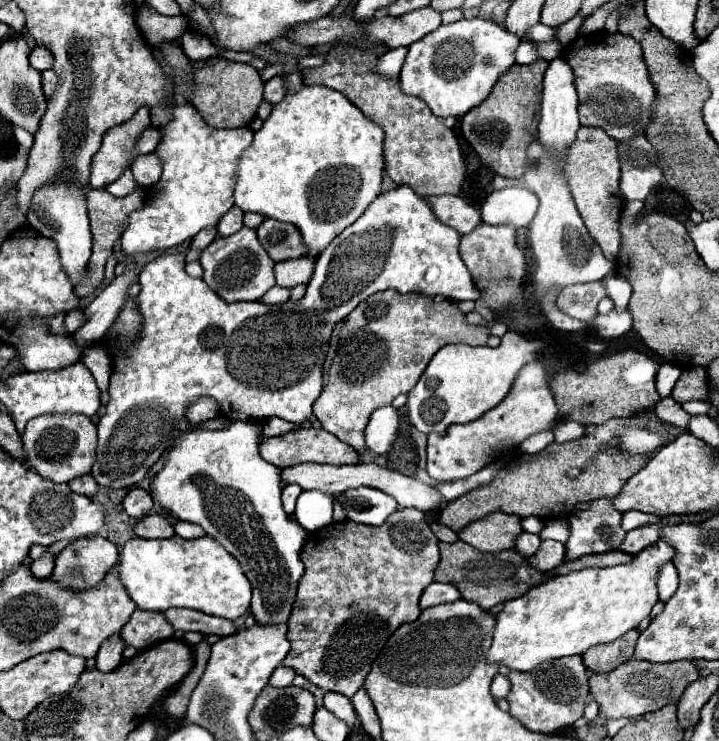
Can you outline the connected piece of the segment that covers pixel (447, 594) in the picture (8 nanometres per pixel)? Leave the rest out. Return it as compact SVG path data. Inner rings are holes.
M430 583L420 599L420 607L428 609L434 605L442 605L442 603L452 603L460 599L460 591L456 587L452 587L452 583Z

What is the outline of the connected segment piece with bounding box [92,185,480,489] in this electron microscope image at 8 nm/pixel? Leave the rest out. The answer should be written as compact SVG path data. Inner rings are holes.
M400 185L392 191L386 191L382 195L378 195L370 207L364 211L364 215L350 227L346 227L318 257L316 257L316 271L308 283L308 291L304 295L304 299L300 299L298 303L294 301L286 301L282 305L264 305L260 301L250 301L250 303L226 303L224 299L220 299L206 283L204 279L194 279L190 277L186 271L184 271L184 255L182 253L164 253L160 257L156 257L154 261L150 261L144 271L140 273L140 285L142 285L142 291L138 295L138 307L140 307L140 313L144 315L144 329L142 329L142 337L138 339L138 343L134 343L130 349L122 351L122 355L114 355L112 357L112 363L114 363L114 369L112 369L112 375L110 375L108 392L110 400L106 405L106 413L104 417L100 417L98 421L98 451L96 451L96 463L92 467L92 475L96 479L98 485L104 485L104 487L112 487L112 489L122 489L122 487L134 487L138 485L144 475L148 473L148 469L160 459L162 455L162 437L164 435L170 435L174 433L174 427L180 423L180 419L184 419L184 413L186 413L186 407L196 401L198 397L214 397L220 405L220 411L224 417L228 417L230 421L234 419L242 419L242 421L264 421L264 419L270 419L270 417L280 417L280 419L286 419L290 423L304 423L304 419L310 417L312 413L312 403L318 399L318 395L322 393L322 363L324 363L324 357L328 353L328 341L330 341L330 333L334 329L334 325L338 321L342 321L344 317L348 317L352 313L354 307L358 307L358 303L362 303L366 297L370 297L372 293L378 293L378 291L384 291L384 289L396 289L400 293L420 293L420 295L426 295L426 297L436 297L436 295L442 295L450 301L464 301L464 299L472 299L476 301L480 297L480 291L474 287L474 281L470 277L470 271L468 267L464 265L464 261L460 259L460 253L458 253L458 245L460 245L460 233L448 225L442 225L440 219L436 219L430 203L426 197L418 195L412 187L408 185Z

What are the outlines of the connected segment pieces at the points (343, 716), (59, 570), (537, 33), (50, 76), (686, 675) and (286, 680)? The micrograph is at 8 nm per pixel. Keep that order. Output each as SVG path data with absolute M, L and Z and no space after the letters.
M326 693L324 697L324 707L334 713L340 721L344 721L346 725L356 725L358 723L358 715L354 713L354 705L348 697L340 695L340 693Z
M100 535L82 537L56 555L52 577L64 587L84 591L96 587L116 563L118 547L112 541Z
M539 22L531 28L526 37L529 37L534 43L542 42L544 39L556 37L556 29L546 27L546 25L542 25L542 23Z
M46 69L41 72L42 76L42 90L46 98L50 98L54 89L56 89L56 83L58 83L58 76L52 69Z
M630 659L620 667L608 673L590 673L590 695L600 703L602 719L618 719L618 717L640 717L644 713L658 711L664 705L678 703L682 693L690 683L700 677L700 669L696 663L650 663Z
M280 665L280 667L272 673L268 685L272 685L272 687L286 687L286 685L292 685L294 677L296 677L296 671L294 671L294 669Z

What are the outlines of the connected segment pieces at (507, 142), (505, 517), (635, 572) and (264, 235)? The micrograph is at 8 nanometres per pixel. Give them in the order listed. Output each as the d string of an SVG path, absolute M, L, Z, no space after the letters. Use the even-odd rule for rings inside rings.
M538 59L530 65L512 65L494 85L490 97L474 111L468 111L460 121L462 137L474 147L480 161L492 167L502 177L518 179L526 169L526 147L538 139L536 105L542 97L542 79L548 61Z
M490 513L458 533L458 537L470 543L478 551L504 551L512 549L516 537L522 533L522 517L508 513Z
M658 541L634 557L634 563L580 569L568 575L556 575L532 587L526 595L506 601L496 615L494 643L488 661L516 671L532 671L536 665L568 655L582 655L598 643L610 643L650 615L658 601L658 567L674 557L674 547Z
M264 219L264 223L256 229L262 247L270 253L270 257L278 261L298 259L306 255L306 245L302 243L302 235L298 227L290 223L280 223L274 219Z

